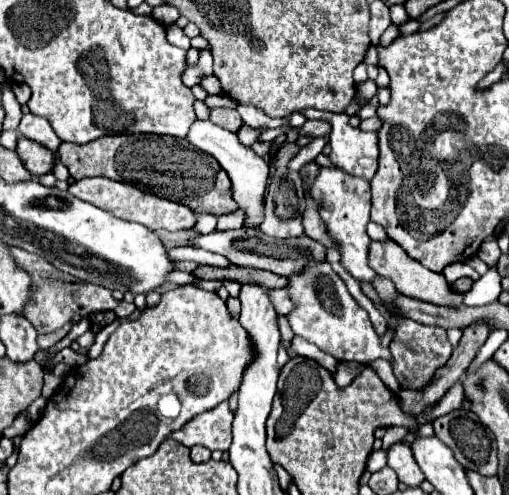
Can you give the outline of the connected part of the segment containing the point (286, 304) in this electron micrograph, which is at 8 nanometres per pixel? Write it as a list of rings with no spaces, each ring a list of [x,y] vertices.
[[[271,289],[271,299],[279,315],[287,317],[295,309],[295,303],[291,301],[291,295],[287,293],[287,289]]]

